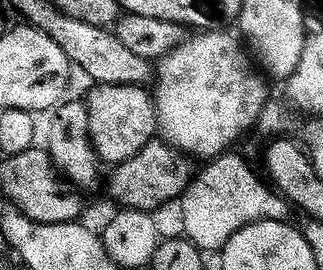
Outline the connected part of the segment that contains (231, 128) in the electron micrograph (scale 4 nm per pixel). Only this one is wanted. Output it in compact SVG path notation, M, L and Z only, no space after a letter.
M200 30L189 35L178 47L160 57L154 64L156 85L150 91L150 99L154 105L155 127L164 143L172 145L185 157L197 156L202 160L200 162L225 155L231 149L228 147L255 120L257 123L261 119L264 103L270 98L270 92L264 85L265 77L254 67L241 41L235 35L232 37L230 33L220 31L224 30Z

